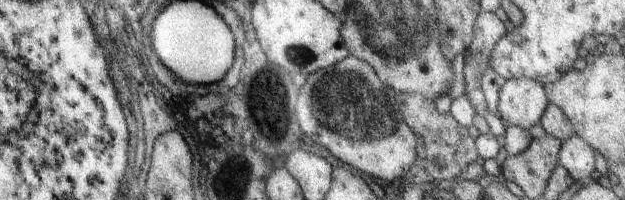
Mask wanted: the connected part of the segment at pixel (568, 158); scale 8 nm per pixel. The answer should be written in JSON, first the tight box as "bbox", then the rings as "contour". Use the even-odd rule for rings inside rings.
{"bbox":[557,136,594,182],"contour":[[[570,136],[561,142],[557,164],[568,172],[573,181],[578,182],[594,171],[594,150],[578,136]]]}

